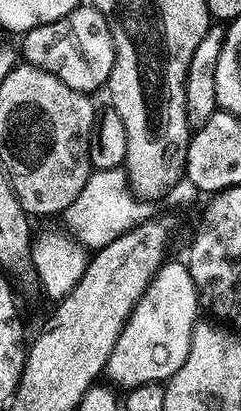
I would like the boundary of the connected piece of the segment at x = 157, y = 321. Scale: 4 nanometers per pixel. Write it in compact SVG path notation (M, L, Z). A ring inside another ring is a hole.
M186 261L164 262L153 276L149 288L145 288L141 300L137 300L121 336L117 336L117 342L113 344L113 356L109 356L107 361L106 377L119 388L150 382L166 383L173 372L177 372L177 368L185 364L185 356L189 356L193 328L200 318L197 288L193 284L193 276Z

